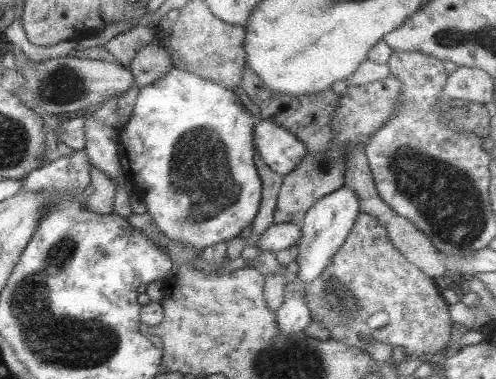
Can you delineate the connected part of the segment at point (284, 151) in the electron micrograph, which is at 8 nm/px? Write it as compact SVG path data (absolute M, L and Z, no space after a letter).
M257 119L252 135L257 156L265 166L282 177L291 172L307 154L303 143L275 122Z

